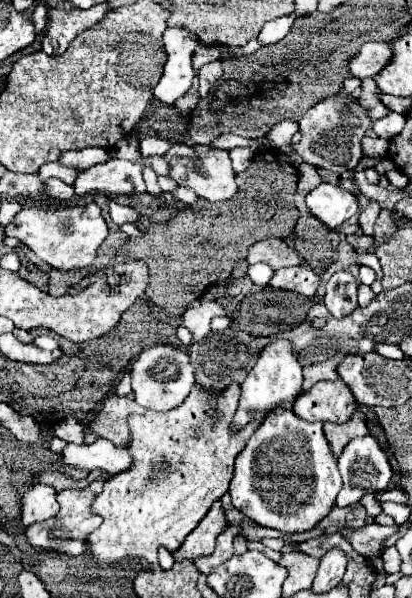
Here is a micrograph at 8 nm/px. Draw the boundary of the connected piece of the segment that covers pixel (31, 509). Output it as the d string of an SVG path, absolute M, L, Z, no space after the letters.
M37 483L21 497L21 527L51 519L57 511L59 503L55 501L55 489Z

